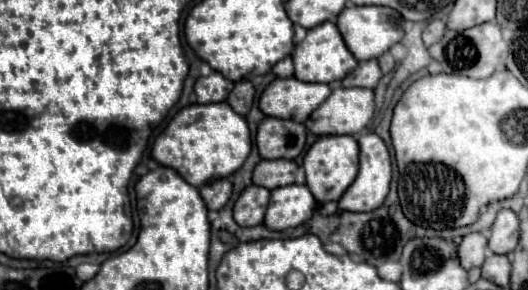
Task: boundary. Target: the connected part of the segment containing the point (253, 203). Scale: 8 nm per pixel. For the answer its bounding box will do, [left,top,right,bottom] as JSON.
[233,185,271,227]

